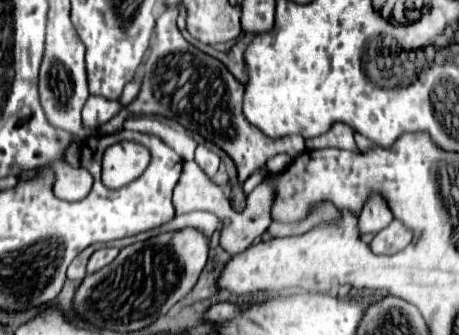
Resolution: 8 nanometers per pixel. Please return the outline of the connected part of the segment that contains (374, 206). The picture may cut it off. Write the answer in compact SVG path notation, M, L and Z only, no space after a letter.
M373 192L367 198L367 204L363 206L363 210L359 214L361 234L375 234L375 232L383 230L383 226L387 226L391 222L391 216L393 214L391 214L387 202L383 200L383 196Z

